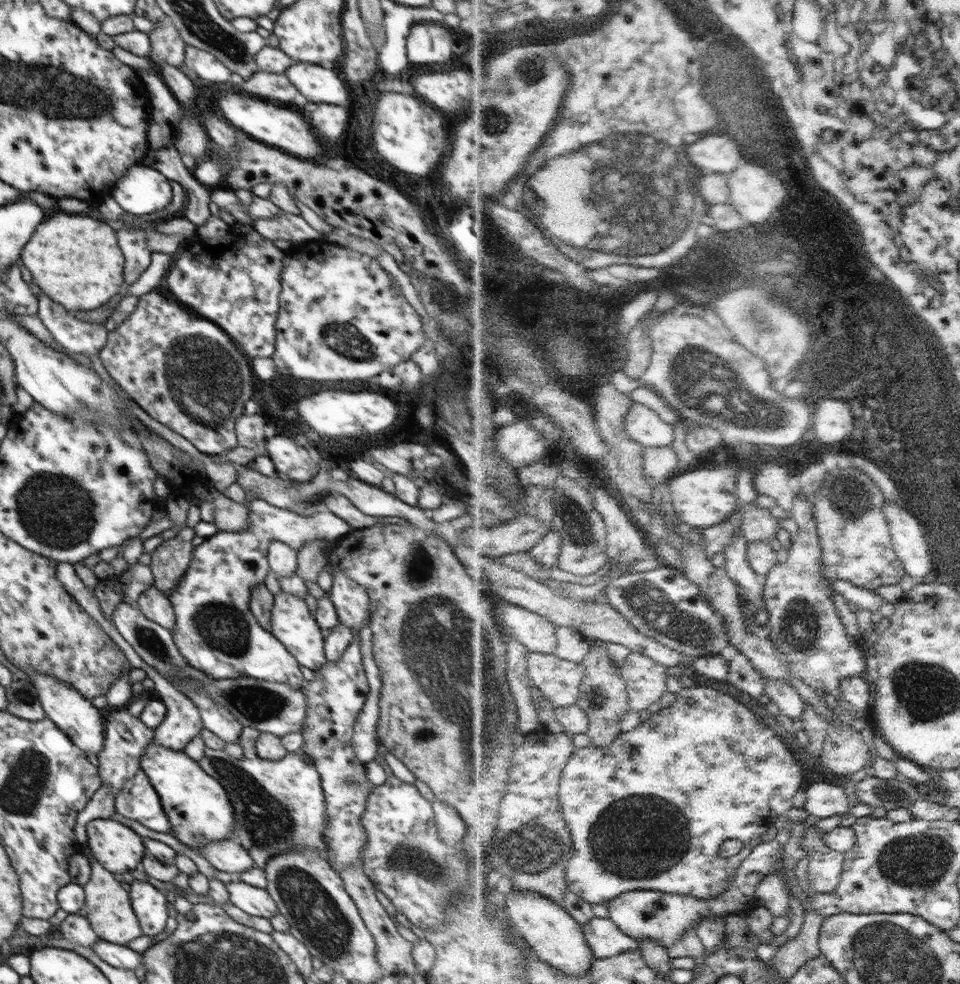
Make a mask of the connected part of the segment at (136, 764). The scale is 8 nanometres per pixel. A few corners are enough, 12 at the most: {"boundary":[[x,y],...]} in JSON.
{"boundary":[[120,708],[105,720],[97,755],[114,794],[140,771],[153,731]]}

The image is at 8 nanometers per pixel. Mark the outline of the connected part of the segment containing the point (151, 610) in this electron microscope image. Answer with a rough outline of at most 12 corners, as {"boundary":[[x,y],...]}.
{"boundary":[[155,585],[136,603],[146,618],[174,631],[176,616],[168,596]]}

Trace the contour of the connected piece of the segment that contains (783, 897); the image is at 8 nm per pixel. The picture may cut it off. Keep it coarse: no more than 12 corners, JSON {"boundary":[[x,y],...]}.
{"boundary":[[776,874],[764,876],[756,899],[775,917],[790,914],[792,896]]}

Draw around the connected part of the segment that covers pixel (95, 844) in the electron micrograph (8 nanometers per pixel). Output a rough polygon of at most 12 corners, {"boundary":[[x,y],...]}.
{"boundary":[[98,818],[86,832],[93,858],[116,874],[140,869],[134,830]]}

